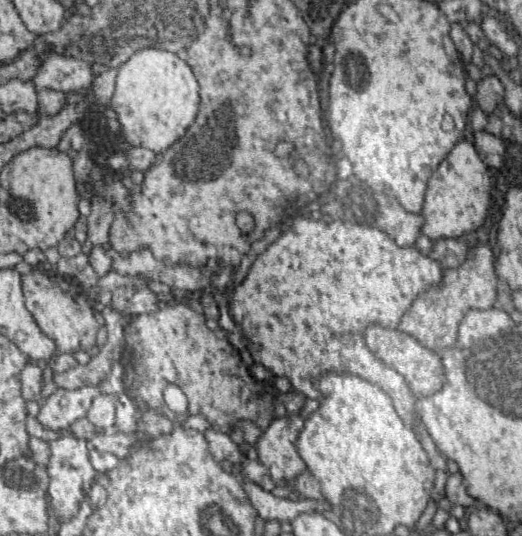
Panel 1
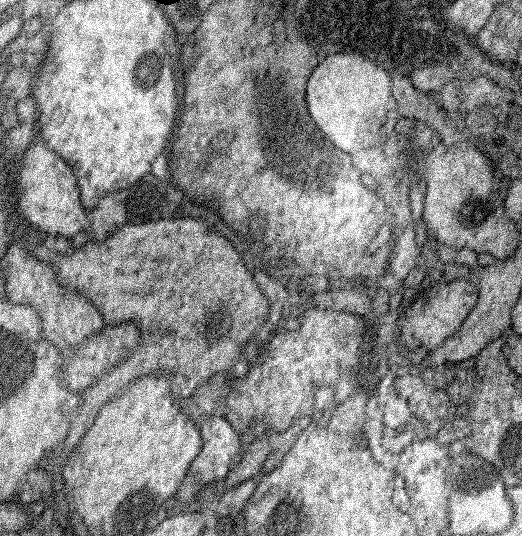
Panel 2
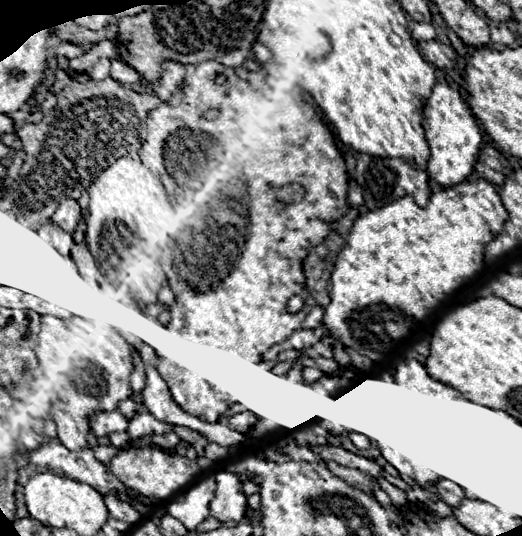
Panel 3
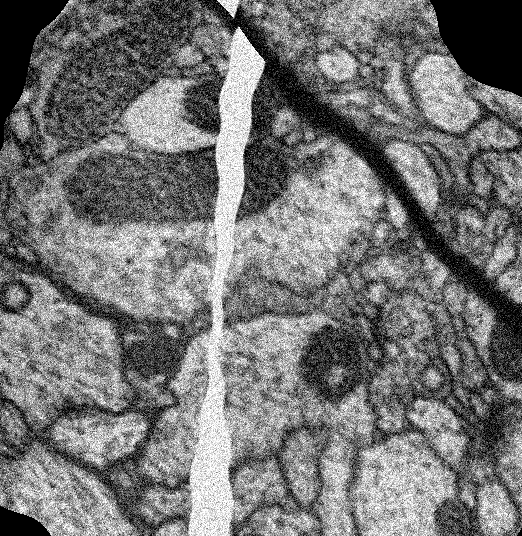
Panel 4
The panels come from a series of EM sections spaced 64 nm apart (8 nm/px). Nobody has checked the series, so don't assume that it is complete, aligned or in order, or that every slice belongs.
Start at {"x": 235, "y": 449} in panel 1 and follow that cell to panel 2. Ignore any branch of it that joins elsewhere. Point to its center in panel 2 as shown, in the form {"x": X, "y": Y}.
{"x": 282, "y": 443}

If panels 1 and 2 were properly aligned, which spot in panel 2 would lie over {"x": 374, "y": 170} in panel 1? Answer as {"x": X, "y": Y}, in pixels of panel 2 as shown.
{"x": 129, "y": 167}

